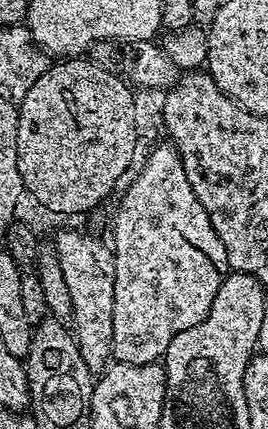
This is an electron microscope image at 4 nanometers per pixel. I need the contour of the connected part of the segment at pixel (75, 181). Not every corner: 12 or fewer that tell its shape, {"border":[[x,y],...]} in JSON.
{"border":[[88,57],[18,105],[25,192],[96,208],[131,172],[135,90]]}

